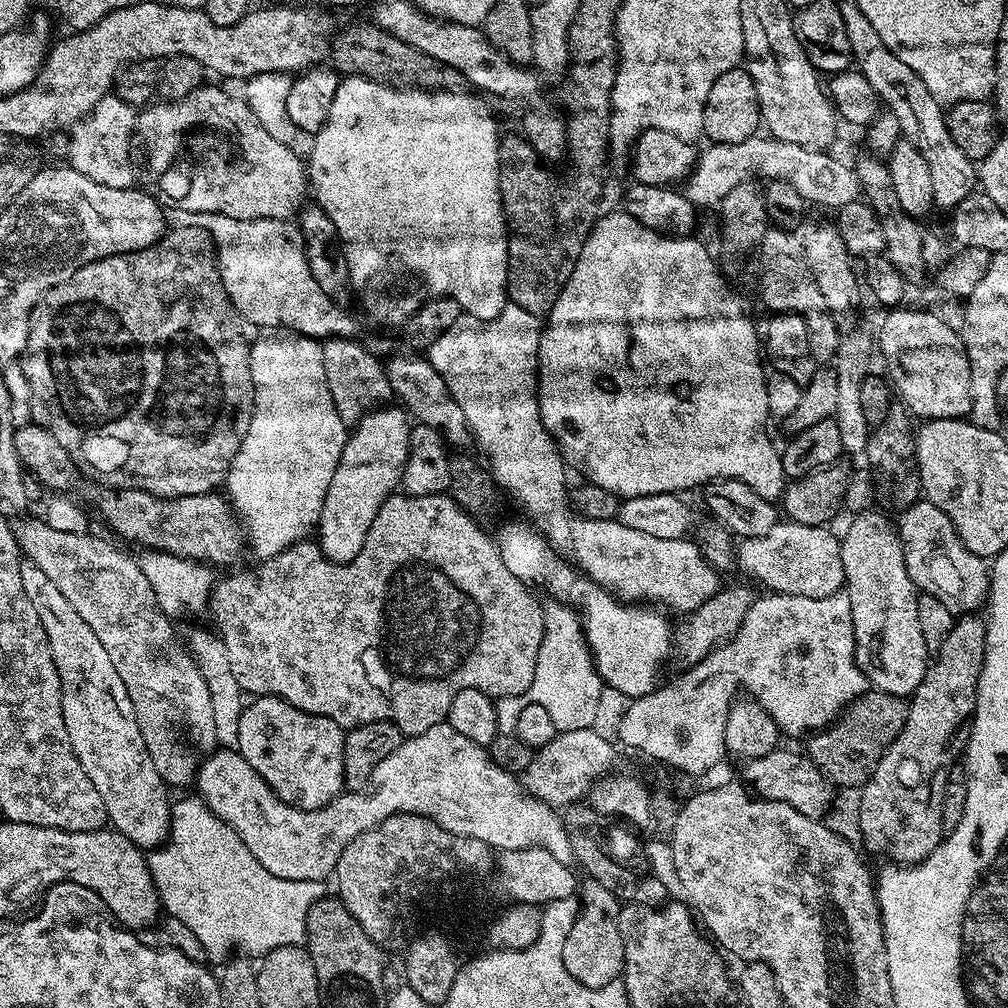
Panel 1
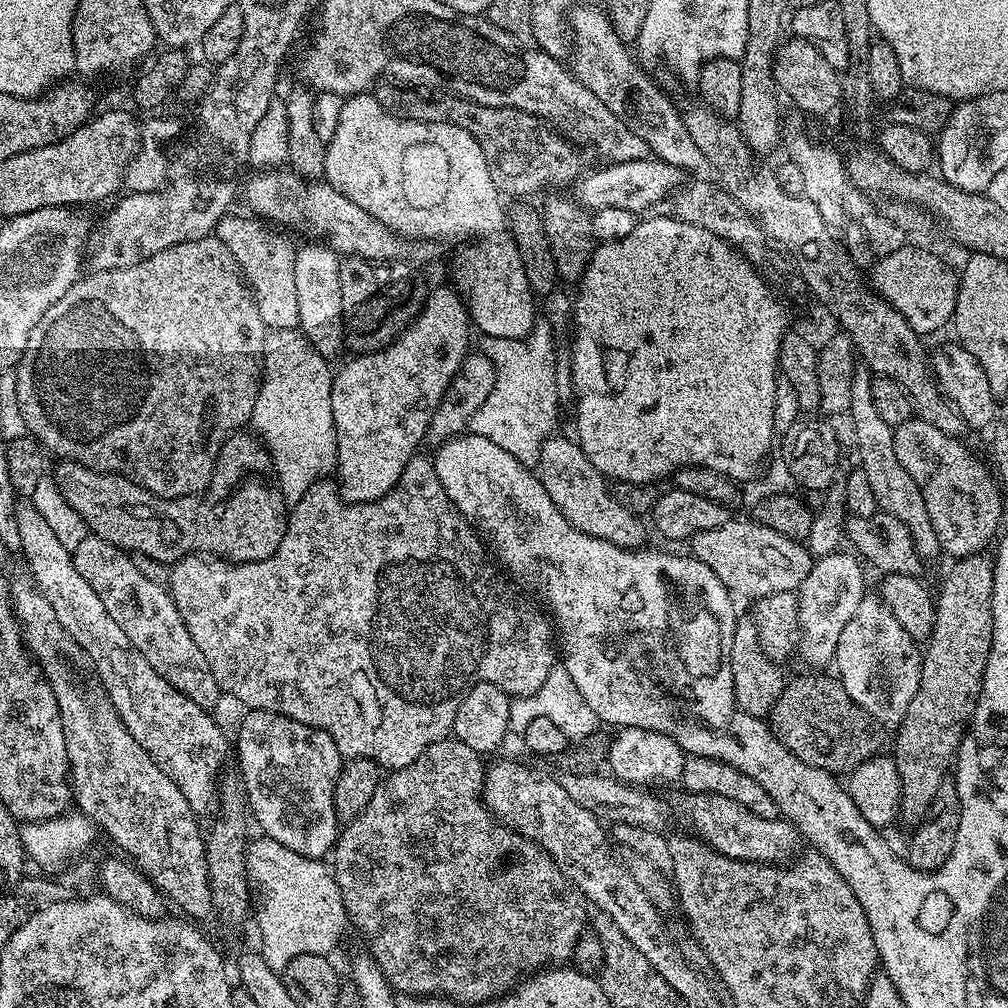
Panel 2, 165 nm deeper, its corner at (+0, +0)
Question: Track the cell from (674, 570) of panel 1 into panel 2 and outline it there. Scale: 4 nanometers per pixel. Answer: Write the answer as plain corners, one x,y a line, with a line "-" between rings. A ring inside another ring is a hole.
553,434
548,437
548,441
542,446
542,450
540,451
540,462
538,465
538,475
540,481
542,482
542,486
546,490
546,494
550,494
550,502
554,502
554,506
558,509
567,520
569,520
572,524
572,527
577,528
580,532
585,532
586,534
590,534
594,538
602,538
603,540
610,541
614,546
618,546
619,548
635,548
637,550
643,549
645,547
644,544
644,523
645,521
641,519
641,517
635,516
634,514
630,514
630,510
626,510
625,507
620,506
618,502
615,501
612,493
610,491
609,481
600,473
596,467
594,466
594,462
590,462
590,458
586,458
586,454
580,448
579,443
575,439
569,438
567,440
566,437
560,436
561,434

